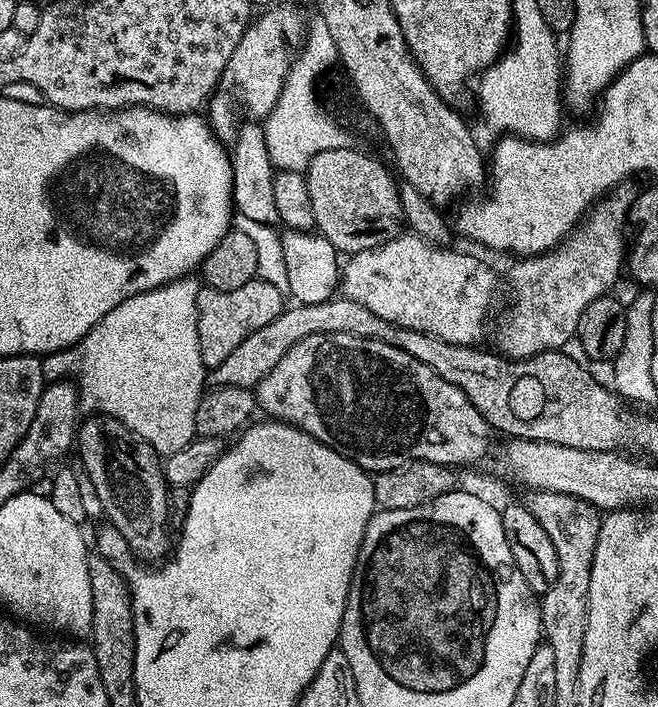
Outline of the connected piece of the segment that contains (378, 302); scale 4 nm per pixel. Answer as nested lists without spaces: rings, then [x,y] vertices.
[[[399,234],[385,244],[374,249],[362,250],[349,255],[343,261],[339,273],[339,291],[343,299],[358,302],[386,318],[386,322],[400,328],[413,328],[426,334],[434,334],[446,342],[469,346],[480,342],[484,336],[484,327],[488,324],[488,311],[496,300],[496,272],[484,260],[471,256],[468,252],[455,252],[452,246],[429,244],[415,234]]]

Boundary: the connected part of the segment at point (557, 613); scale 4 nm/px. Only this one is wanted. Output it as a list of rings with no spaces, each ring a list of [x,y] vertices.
[[[532,490],[527,493],[528,508],[542,522],[542,528],[554,542],[558,553],[558,578],[543,593],[540,617],[547,644],[560,660],[580,660],[586,638],[588,621],[588,595],[590,594],[590,570],[594,566],[594,550],[598,546],[598,534],[602,519],[601,509],[590,502],[561,492]]]

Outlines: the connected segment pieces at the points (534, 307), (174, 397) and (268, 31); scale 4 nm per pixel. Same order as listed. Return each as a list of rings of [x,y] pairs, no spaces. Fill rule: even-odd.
[[[625,182],[601,196],[563,244],[540,256],[526,256],[515,261],[516,265],[508,272],[508,280],[516,291],[516,305],[500,322],[499,351],[503,355],[527,358],[540,352],[567,349],[567,344],[573,343],[582,310],[586,310],[594,298],[613,291],[626,264],[624,224],[626,228],[637,197],[632,186]]]
[[[186,275],[181,280],[172,280],[154,290],[134,294],[114,306],[114,310],[99,320],[75,348],[66,348],[63,352],[43,357],[45,381],[61,379],[60,368],[68,372],[76,371],[75,379],[84,380],[84,385],[81,383],[78,391],[80,408],[86,410],[85,413],[110,416],[122,422],[136,434],[136,439],[149,444],[157,454],[182,450],[182,446],[186,446],[197,435],[194,414],[198,410],[200,397],[206,391],[205,373],[201,365],[196,363],[200,359],[196,299],[202,284],[199,279],[192,279],[196,278]],[[184,359],[193,360],[188,372],[180,372],[176,365],[176,360]]]
[[[292,4],[268,8],[259,16],[260,13],[249,23],[238,46],[234,46],[234,54],[230,54],[230,62],[222,77],[225,85],[228,83],[236,88],[248,116],[252,118],[268,116],[274,102],[278,102],[278,94],[282,94],[284,79],[294,59],[293,49],[288,49],[288,39],[295,32],[303,33],[306,28],[306,16]]]

